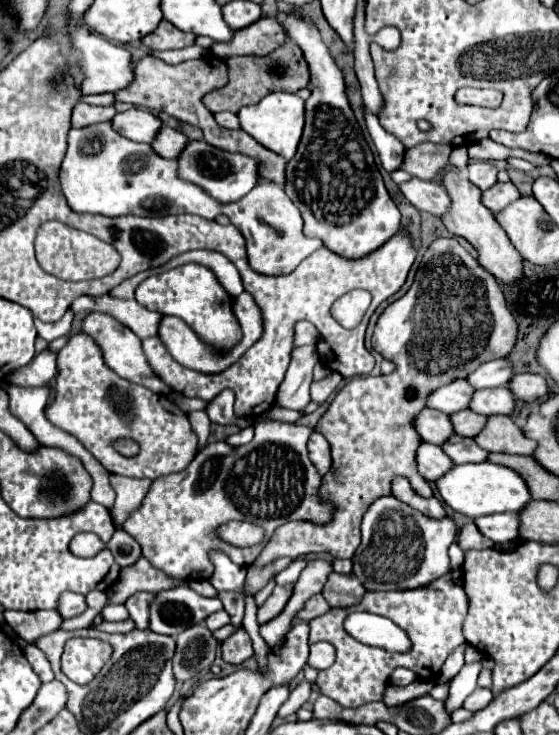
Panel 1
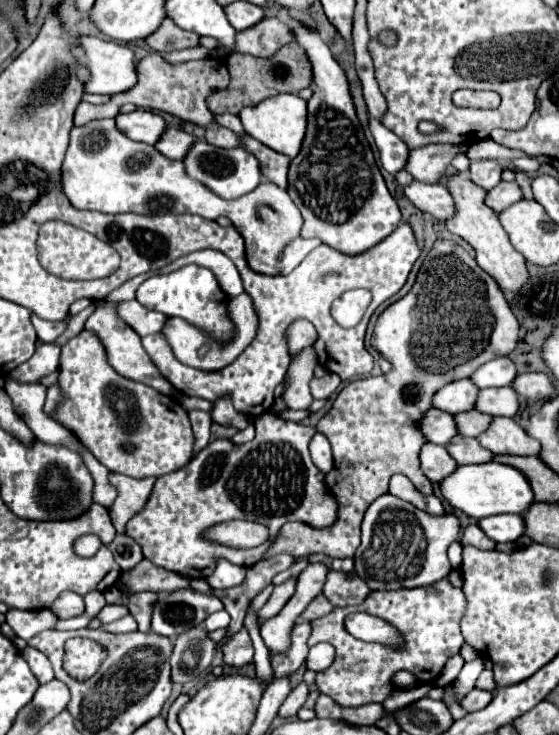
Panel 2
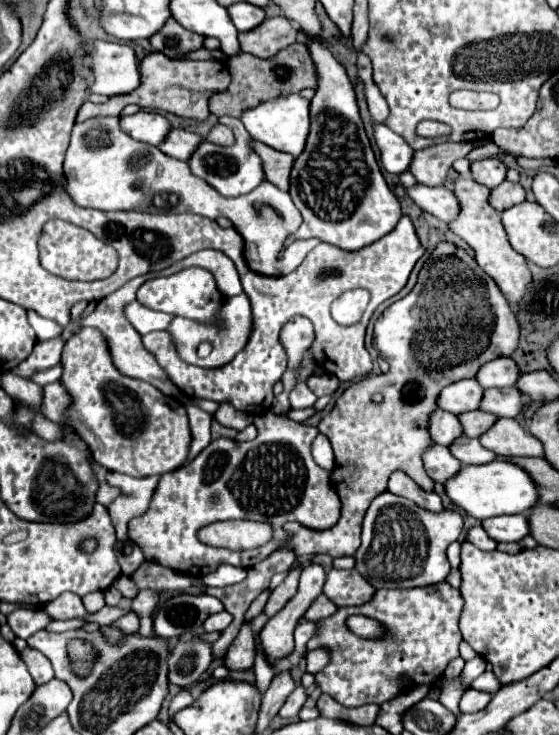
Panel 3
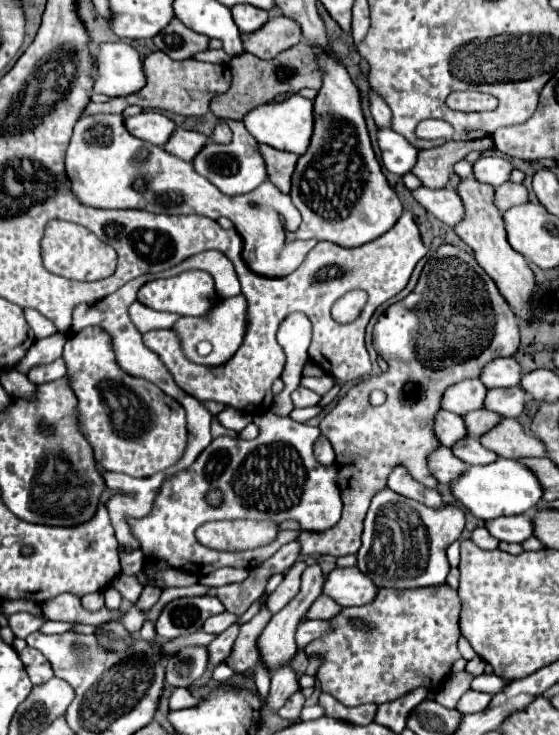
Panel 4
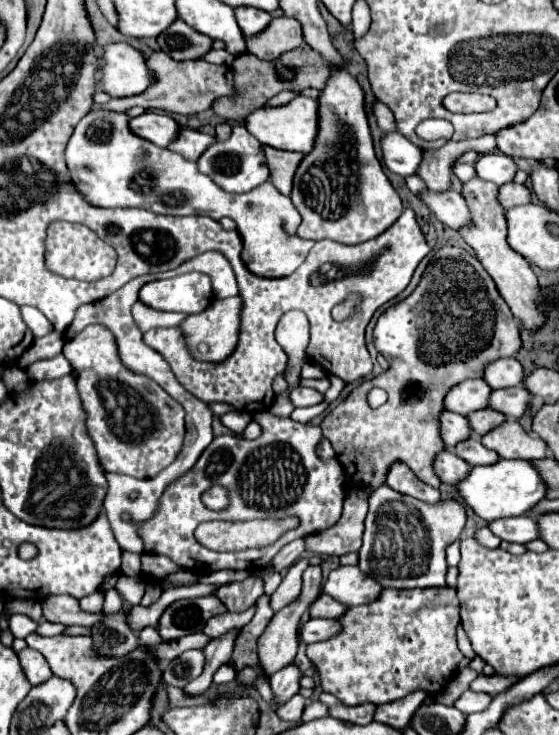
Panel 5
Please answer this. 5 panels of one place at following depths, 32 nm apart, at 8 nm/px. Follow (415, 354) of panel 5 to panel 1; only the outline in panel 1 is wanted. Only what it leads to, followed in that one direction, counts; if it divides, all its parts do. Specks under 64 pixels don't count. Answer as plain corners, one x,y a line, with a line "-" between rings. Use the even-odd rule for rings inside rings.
436,238
426,254
422,256
420,268
416,270
414,284
410,290
392,302
378,318
372,338
372,348
382,354
384,358
392,360
396,364
396,370
388,376
380,376
374,380
362,380
354,378
350,380
332,400
324,416
316,424
316,432
320,432
332,448
332,466
322,478
322,486
318,490
318,496
322,502
328,502
334,512
332,520
326,524
314,524
308,520
300,522
288,522
272,534
272,538
266,542
264,550
256,558
254,566
268,566
278,558
296,558
310,552
328,552
334,558
352,558
354,550
360,544
360,522
368,506
382,496
392,496
392,478
404,476
408,482
412,482
412,490
416,494
430,498
432,488
424,478
420,478
416,470
416,448
420,446
420,436
412,428
412,418
424,408
426,396
458,378
466,378
472,370
476,370
480,364
504,358
516,342
518,326
506,306
502,286
488,270
480,266
476,258
470,256
466,248
458,244
456,238

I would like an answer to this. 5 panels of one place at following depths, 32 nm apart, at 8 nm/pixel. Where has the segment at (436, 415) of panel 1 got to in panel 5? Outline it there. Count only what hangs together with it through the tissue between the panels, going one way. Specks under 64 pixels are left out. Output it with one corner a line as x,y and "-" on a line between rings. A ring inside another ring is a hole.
444,410
444,414
440,414
440,436
444,438
444,444
448,448
454,448
458,442
470,438
470,426
468,420
460,414
448,412

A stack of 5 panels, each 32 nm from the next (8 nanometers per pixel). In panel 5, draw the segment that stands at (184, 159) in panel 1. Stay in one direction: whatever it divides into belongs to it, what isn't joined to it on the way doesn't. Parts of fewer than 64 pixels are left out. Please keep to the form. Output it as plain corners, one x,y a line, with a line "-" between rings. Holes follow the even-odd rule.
236,124
234,136
230,140
216,142
208,146
208,150
204,150
204,154
198,160
198,170
202,174
208,174
216,184
220,184
222,190
232,194
254,190
262,182
266,182
270,174
264,152
262,152
262,144
242,124

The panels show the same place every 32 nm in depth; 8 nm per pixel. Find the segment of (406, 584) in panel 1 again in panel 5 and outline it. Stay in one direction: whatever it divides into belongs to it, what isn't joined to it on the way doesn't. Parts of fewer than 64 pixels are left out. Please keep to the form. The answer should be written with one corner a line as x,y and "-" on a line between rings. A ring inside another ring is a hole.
380,486
370,494
358,566
384,588
446,586
444,550
460,538
464,524
466,510
456,500
442,500
440,504
430,506
416,498
396,494
396,490
388,486

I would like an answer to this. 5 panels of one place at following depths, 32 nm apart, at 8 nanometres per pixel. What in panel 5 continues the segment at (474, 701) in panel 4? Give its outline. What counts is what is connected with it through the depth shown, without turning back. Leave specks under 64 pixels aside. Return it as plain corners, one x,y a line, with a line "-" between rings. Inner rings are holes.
466,690
458,700
456,700
456,708
462,712
462,714
472,714
472,712
482,712
488,708
492,696
484,694
484,692
472,692
472,690

